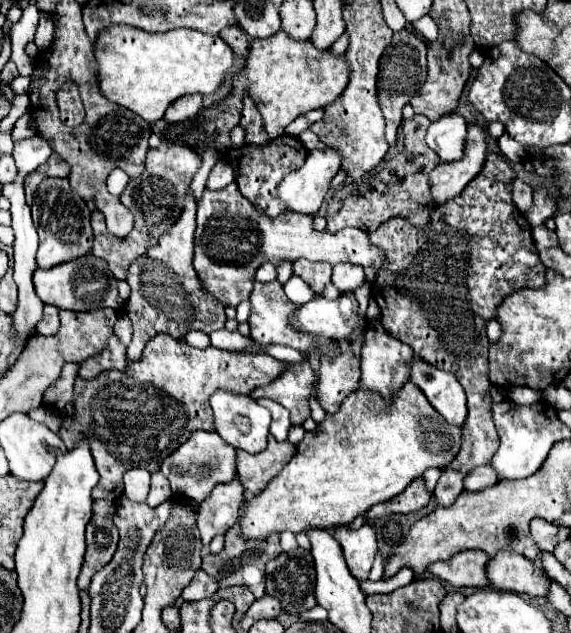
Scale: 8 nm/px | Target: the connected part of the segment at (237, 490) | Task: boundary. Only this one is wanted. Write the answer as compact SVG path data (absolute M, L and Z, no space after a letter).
M238 476L232 482L220 484L212 494L200 502L198 530L202 532L202 544L208 546L218 534L226 534L240 518L240 504L244 498L244 486Z

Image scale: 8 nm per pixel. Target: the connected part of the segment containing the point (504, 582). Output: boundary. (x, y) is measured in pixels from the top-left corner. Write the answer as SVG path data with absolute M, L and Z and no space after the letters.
M500 552L488 562L490 584L498 590L530 594L536 598L548 596L550 578L528 558L516 552Z

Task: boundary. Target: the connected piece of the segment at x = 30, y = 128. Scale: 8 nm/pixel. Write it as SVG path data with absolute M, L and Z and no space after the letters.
M24 114L24 116L14 124L12 138L14 138L14 142L18 142L20 138L30 138L30 136L36 136L36 126L34 126L34 122L32 122L32 116L30 116L30 114Z

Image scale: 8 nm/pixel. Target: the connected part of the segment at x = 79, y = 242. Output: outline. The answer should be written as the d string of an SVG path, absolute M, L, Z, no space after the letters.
M44 178L40 182L32 202L32 218L40 236L40 248L36 254L38 268L46 270L90 252L92 248L90 214L92 214L90 208L76 192L72 192L66 178Z

